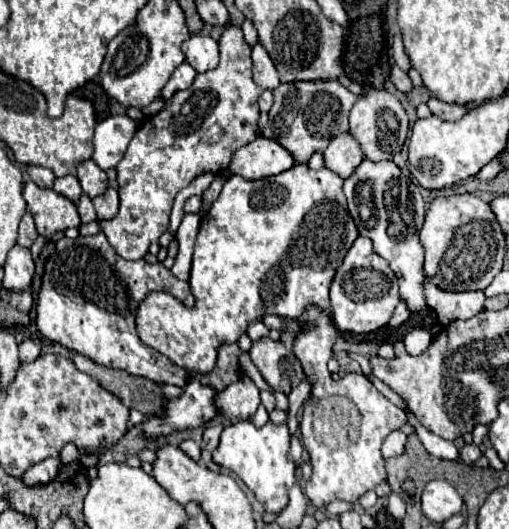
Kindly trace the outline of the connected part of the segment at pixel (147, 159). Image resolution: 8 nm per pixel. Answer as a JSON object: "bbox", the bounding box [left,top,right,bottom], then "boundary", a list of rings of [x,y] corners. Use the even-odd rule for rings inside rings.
{"bbox":[100,25,264,259],"boundary":[[[226,25],[218,43],[220,43],[220,65],[214,71],[198,73],[190,89],[176,91],[154,117],[144,119],[136,135],[132,137],[122,161],[116,167],[120,213],[112,221],[106,223],[100,221],[100,227],[108,237],[108,243],[114,247],[114,251],[124,259],[142,259],[148,253],[148,247],[156,243],[164,231],[168,231],[172,203],[180,189],[184,189],[202,173],[224,171],[234,151],[258,137],[258,119],[260,119],[258,97],[262,95],[264,89],[258,87],[252,79],[250,47],[242,37],[242,29],[236,25]]]}

